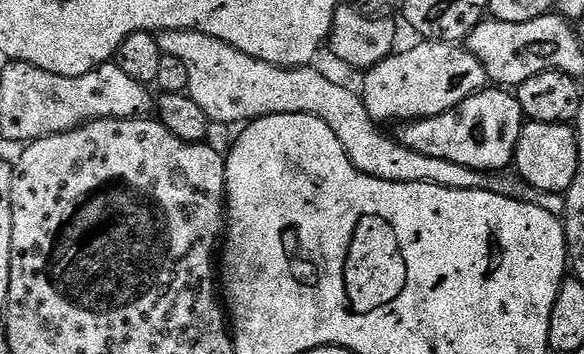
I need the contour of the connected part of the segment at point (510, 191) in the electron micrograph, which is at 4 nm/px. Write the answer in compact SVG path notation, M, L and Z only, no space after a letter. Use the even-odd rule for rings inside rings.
M162 32L156 36L156 41L165 56L179 58L186 66L190 73L187 95L202 106L209 121L243 126L274 114L310 114L322 118L322 122L334 130L350 162L354 162L362 174L370 174L370 178L433 184L454 190L477 188L539 206L542 210L550 210L550 214L563 217L564 197L561 193L538 190L515 174L485 174L458 166L458 162L446 162L446 158L426 158L426 154L410 150L399 139L387 140L380 133L383 131L376 121L370 118L361 93L351 92L336 80L327 80L322 73L315 72L315 67L279 68L258 58L250 58L250 54L242 54L242 50L201 32Z

